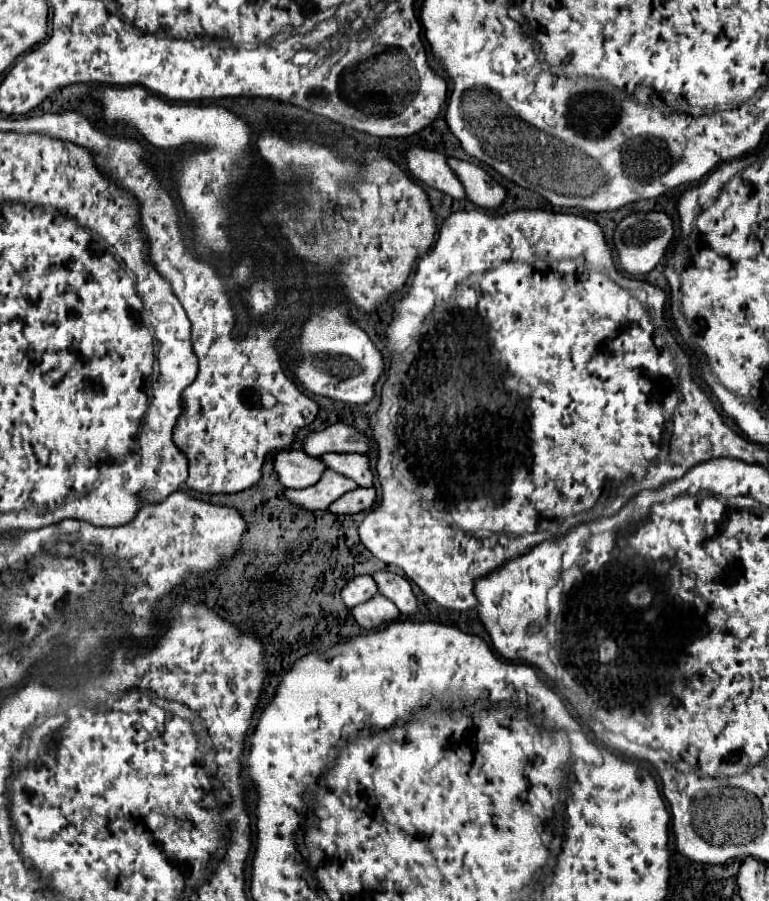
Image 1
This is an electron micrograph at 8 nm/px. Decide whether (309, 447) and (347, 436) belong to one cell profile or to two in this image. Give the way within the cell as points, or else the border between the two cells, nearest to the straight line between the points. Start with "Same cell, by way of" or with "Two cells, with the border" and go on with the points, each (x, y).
Same cell, by way of (328, 434)

